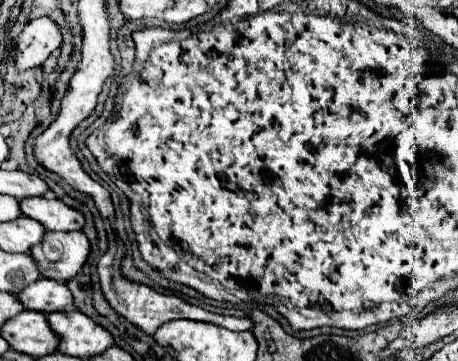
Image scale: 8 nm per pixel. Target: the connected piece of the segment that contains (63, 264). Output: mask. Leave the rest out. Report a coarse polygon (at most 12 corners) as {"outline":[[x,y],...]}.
{"outline":[[47,232],[31,250],[45,278],[67,282],[91,254],[83,232]]}

